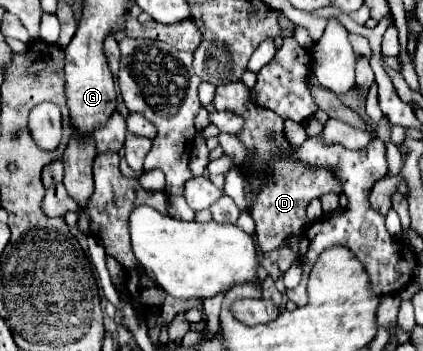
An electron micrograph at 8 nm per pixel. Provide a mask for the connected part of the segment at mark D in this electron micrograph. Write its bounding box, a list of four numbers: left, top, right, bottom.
[212,83,342,253]

